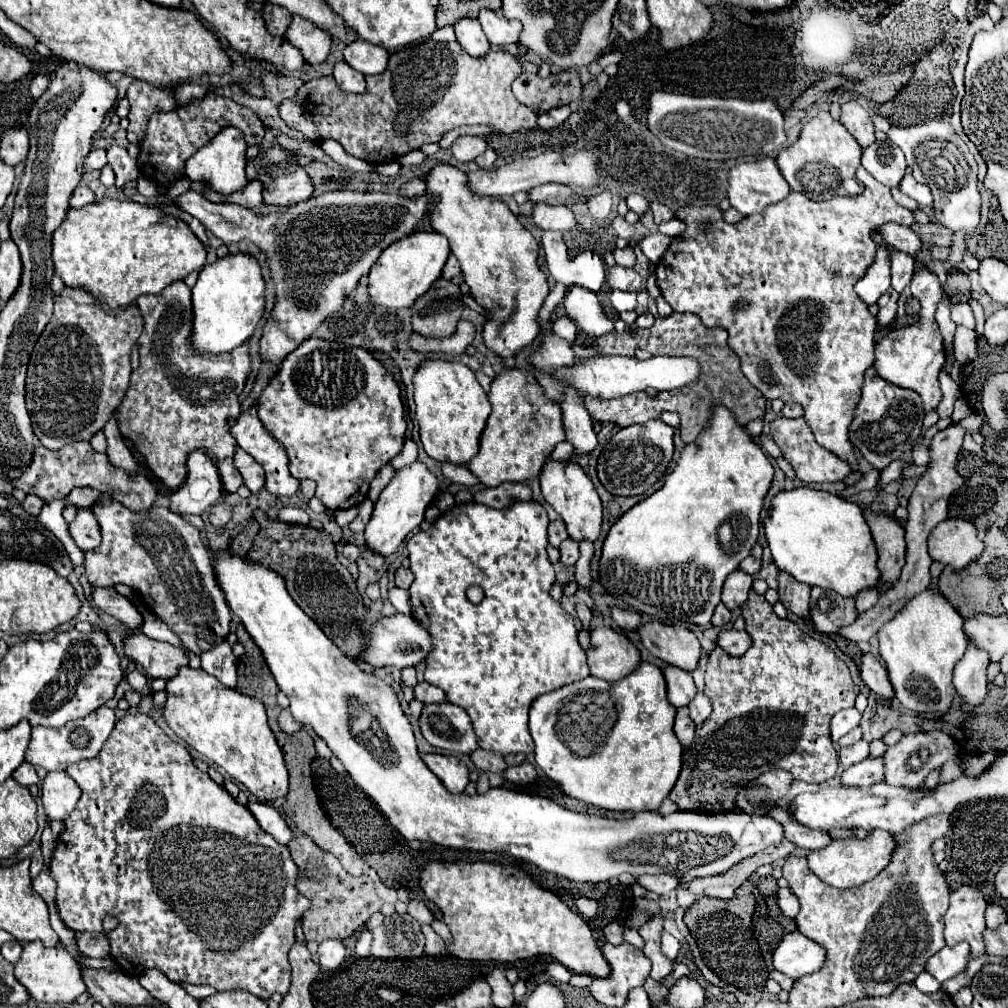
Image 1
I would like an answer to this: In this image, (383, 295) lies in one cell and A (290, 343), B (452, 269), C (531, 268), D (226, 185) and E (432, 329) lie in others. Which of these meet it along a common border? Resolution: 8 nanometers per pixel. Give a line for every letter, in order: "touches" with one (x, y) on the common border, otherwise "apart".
A: touches (385, 248)
B: touches (445, 264)
C: touches (446, 238)
D: apart
E: touches (426, 291)

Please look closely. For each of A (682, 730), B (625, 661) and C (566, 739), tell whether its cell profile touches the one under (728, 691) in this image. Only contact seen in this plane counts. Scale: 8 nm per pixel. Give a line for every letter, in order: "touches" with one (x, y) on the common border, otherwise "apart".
A: touches (692, 741)
B: apart
C: touches (678, 773)

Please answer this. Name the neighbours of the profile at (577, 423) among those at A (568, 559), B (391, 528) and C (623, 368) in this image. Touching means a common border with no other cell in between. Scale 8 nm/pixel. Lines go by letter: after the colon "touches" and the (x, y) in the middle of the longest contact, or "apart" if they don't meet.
A: apart
B: apart
C: touches (576, 391)

